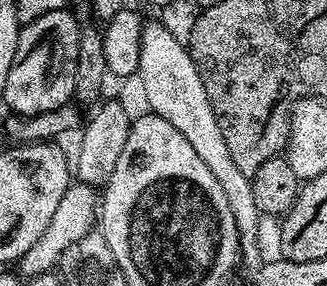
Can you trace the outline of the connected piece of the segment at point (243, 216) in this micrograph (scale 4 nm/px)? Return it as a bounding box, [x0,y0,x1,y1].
[136,20,260,267]

